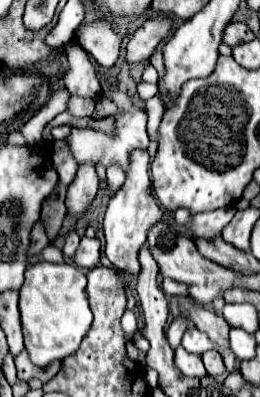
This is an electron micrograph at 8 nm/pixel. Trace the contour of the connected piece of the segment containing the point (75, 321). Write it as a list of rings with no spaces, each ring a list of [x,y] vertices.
[[[38,261],[28,265],[24,285],[20,287],[20,317],[24,345],[30,359],[44,367],[72,355],[92,325],[92,311],[84,293],[86,275],[72,263]]]

